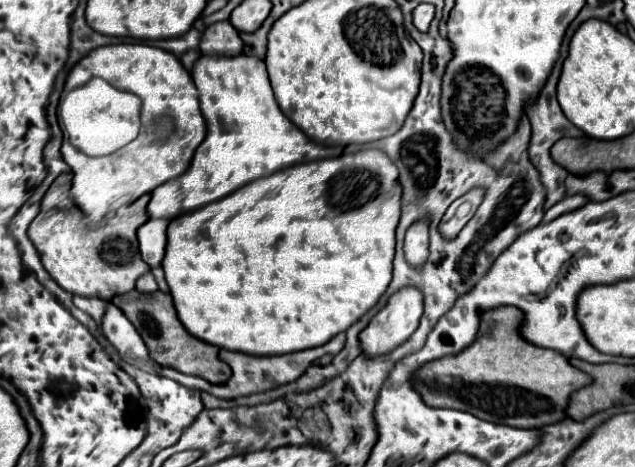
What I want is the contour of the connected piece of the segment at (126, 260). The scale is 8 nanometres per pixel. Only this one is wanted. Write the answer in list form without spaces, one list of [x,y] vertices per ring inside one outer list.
[[[63,173],[47,189],[47,195],[41,201],[41,211],[29,227],[29,237],[35,241],[43,267],[59,283],[59,287],[63,287],[73,295],[99,297],[99,299],[111,301],[115,295],[123,295],[135,289],[135,281],[141,275],[151,271],[149,265],[143,263],[139,253],[139,243],[137,243],[137,229],[145,221],[149,221],[149,215],[145,209],[149,203],[149,195],[139,197],[129,207],[123,207],[119,223],[103,225],[99,229],[75,231],[71,227],[71,217],[69,217],[71,215],[69,207],[73,207],[69,199],[71,179],[73,179],[71,173]]]

